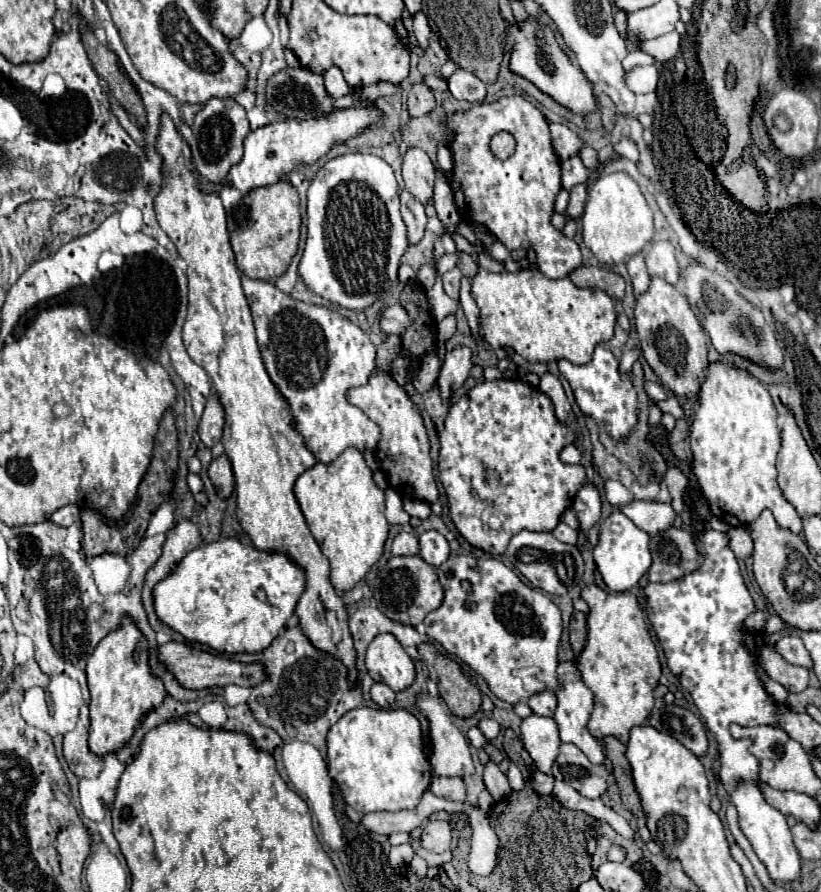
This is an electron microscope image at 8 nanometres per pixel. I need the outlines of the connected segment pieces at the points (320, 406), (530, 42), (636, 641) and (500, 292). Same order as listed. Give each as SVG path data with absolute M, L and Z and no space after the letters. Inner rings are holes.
M241 275L241 285L253 313L265 369L289 401L297 429L317 461L329 463L347 447L375 451L379 427L345 399L347 389L365 385L375 369L375 345L369 335L331 309L291 299L269 281Z
M527 19L525 23L513 23L509 27L509 35L515 39L513 55L509 63L513 73L529 79L543 93L551 95L557 103L565 105L573 113L591 113L595 109L595 93L589 79L557 45L553 31L549 27L541 27L533 19Z
M587 585L583 589L583 599L589 603L591 613L587 615L589 623L589 633L587 633L587 645L581 653L581 657L575 659L581 677L585 685L593 691L595 695L595 707L589 719L589 731L593 737L603 739L607 735L617 737L621 743L629 741L629 731L637 725L643 725L653 709L655 697L653 697L653 687L659 683L661 677L661 663L659 663L659 653L657 647L647 631L645 625L645 615L637 605L635 595L631 593L609 593L599 589L597 585Z
M535 265L519 273L487 273L479 267L471 291L481 309L479 325L489 345L513 347L531 363L567 359L585 365L595 345L613 339L617 325L617 299L597 287L577 287L569 277L547 279Z

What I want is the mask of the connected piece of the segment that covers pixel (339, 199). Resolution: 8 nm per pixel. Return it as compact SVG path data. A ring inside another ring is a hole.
M349 153L327 161L307 191L307 243L299 261L299 277L315 295L333 305L365 311L397 285L397 269L409 247L407 227L399 213L399 187L393 169L379 157Z

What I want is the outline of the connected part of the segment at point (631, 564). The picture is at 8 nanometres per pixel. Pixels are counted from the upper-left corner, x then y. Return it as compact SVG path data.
M613 509L613 513L601 523L599 543L593 549L597 571L601 573L609 591L627 591L639 583L639 579L651 567L651 553L649 553L649 535L635 527L621 511Z

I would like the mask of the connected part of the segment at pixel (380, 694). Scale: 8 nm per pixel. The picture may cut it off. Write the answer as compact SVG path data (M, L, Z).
M373 683L373 685L371 685L371 699L373 699L379 707L387 709L387 707L391 707L391 705L395 703L395 693L393 693L385 683Z

